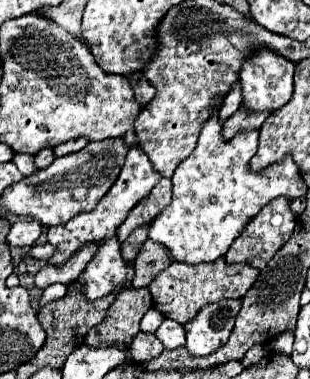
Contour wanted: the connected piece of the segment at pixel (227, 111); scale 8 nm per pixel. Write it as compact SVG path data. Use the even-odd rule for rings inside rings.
M235 82L233 90L225 96L223 108L221 108L221 122L225 122L233 112L237 112L237 108L241 106L241 82Z

